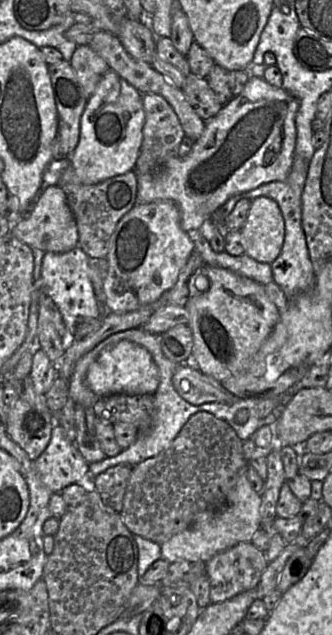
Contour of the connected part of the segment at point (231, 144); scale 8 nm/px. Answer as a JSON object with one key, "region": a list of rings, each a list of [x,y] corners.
{"region":[[[250,76],[242,92],[206,121],[202,135],[195,141],[188,155],[168,159],[155,173],[138,175],[137,204],[165,200],[175,202],[181,214],[181,227],[193,240],[203,223],[211,220],[231,197],[262,184],[286,179],[293,164],[298,107],[298,101],[282,87],[274,87],[264,78]]]}

